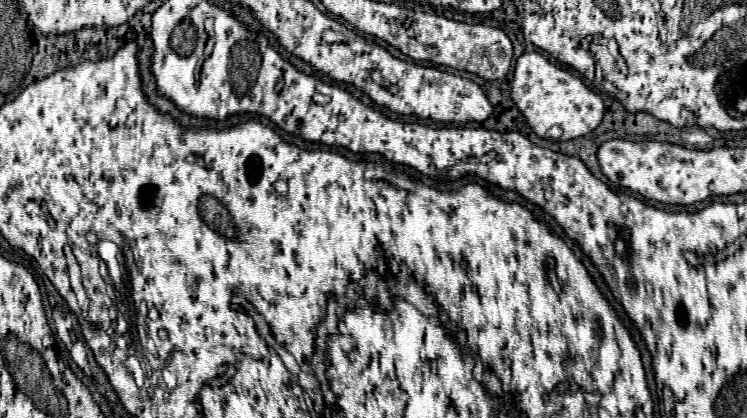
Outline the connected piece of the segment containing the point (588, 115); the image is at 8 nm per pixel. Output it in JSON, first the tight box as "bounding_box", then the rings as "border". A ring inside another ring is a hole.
{"bounding_box":[511,51,605,141],"border":[[[537,51],[523,53],[517,59],[511,83],[511,97],[539,137],[545,137],[549,127],[559,125],[563,129],[561,141],[571,141],[591,133],[601,123],[605,113],[603,99],[597,93],[593,93],[581,79],[553,65],[545,55]]]}

